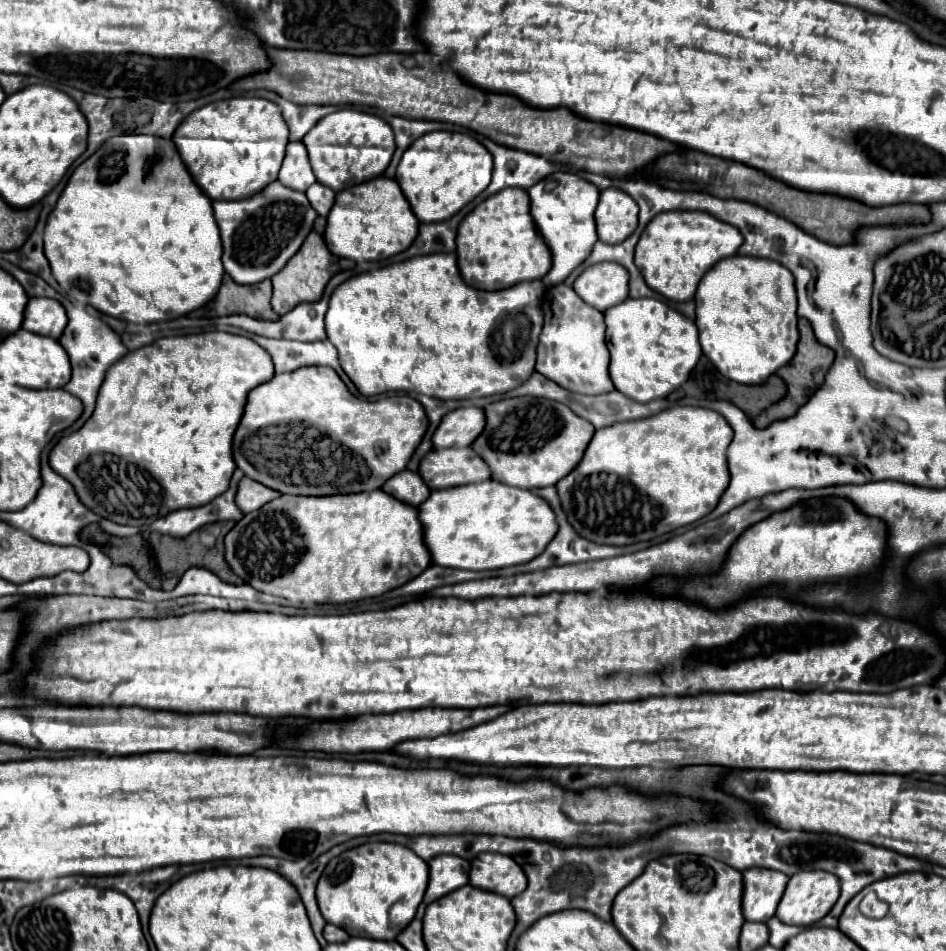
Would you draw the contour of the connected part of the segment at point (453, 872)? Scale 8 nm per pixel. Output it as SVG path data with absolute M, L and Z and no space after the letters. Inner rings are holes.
M440 854L428 862L430 882L424 894L424 904L430 904L452 890L458 890L468 884L470 862L452 854Z

